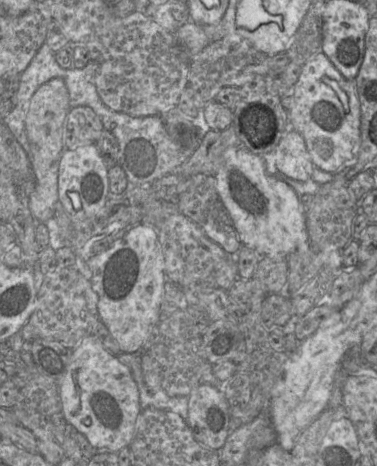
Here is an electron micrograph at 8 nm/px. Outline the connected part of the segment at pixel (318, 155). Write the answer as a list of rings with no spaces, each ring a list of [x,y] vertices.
[[[317,53],[302,67],[293,87],[289,115],[290,129],[297,131],[304,139],[308,153],[315,167],[336,173],[355,158],[360,143],[361,111],[354,80],[346,79],[323,53]]]

